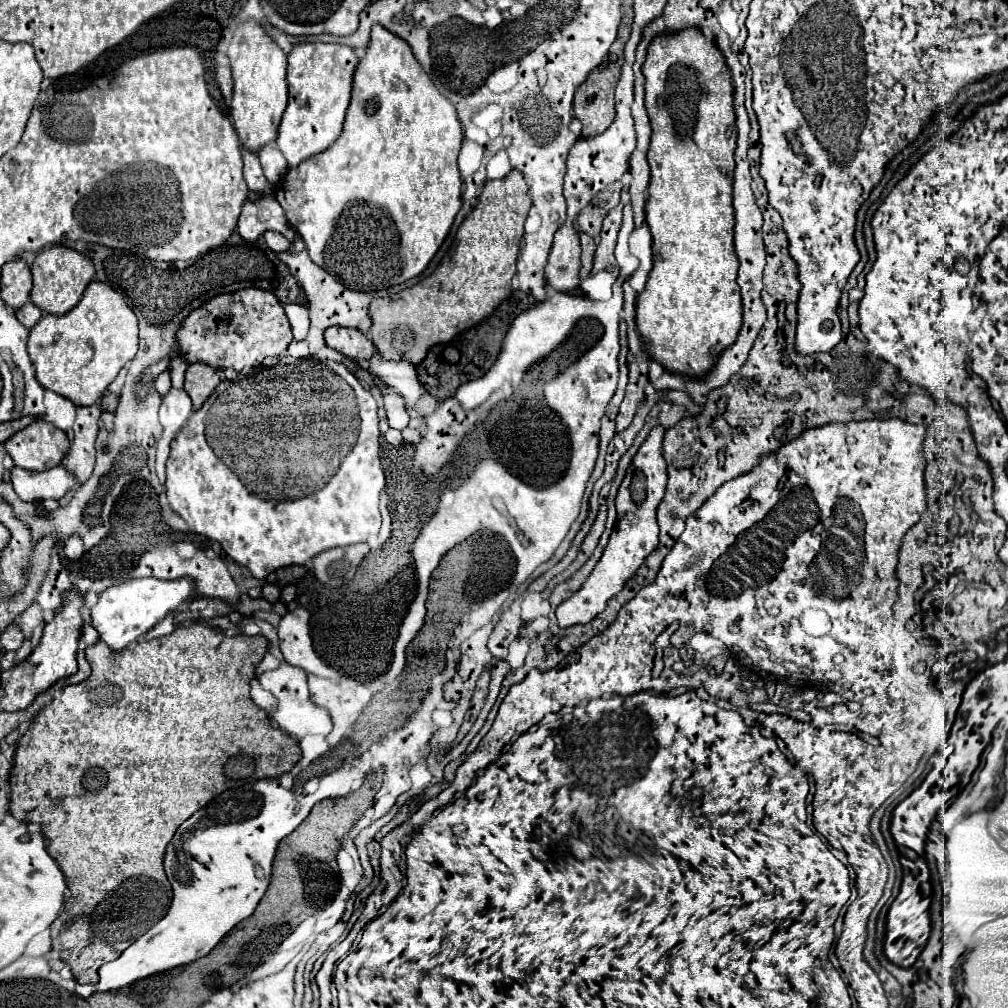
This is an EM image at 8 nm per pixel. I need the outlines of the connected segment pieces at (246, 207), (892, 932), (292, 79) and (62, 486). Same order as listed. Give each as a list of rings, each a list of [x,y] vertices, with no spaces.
[[[263,195],[257,201],[247,199],[243,203],[237,229],[245,241],[255,241],[259,235],[263,235],[269,229],[285,235],[289,241],[293,241],[293,235],[295,235],[293,227],[285,219],[285,211],[279,207],[277,199],[271,195]]]
[[[901,895],[896,897],[886,921],[884,953],[888,959],[909,959],[913,955],[917,955],[918,959],[931,934],[930,905],[930,897],[922,896],[919,902],[901,902]]]
[[[317,41],[293,45],[287,61],[289,103],[283,113],[275,145],[285,155],[289,167],[295,167],[303,159],[331,147],[341,135],[345,111],[351,99],[351,77],[359,59],[347,45]]]
[[[57,465],[43,473],[15,467],[11,471],[11,483],[15,493],[23,501],[39,501],[39,499],[61,499],[77,485],[77,477],[63,465]]]

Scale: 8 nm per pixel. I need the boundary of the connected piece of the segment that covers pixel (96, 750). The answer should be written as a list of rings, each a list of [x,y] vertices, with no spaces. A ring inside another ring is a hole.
[[[191,623],[191,625],[179,625],[171,635],[159,637],[159,639],[151,639],[151,641],[143,641],[137,643],[135,647],[125,647],[125,651],[109,651],[109,647],[105,647],[105,643],[97,641],[93,647],[87,647],[87,661],[91,663],[91,677],[77,683],[77,685],[67,685],[63,687],[63,691],[59,691],[53,701],[39,711],[39,715],[31,721],[29,729],[25,731],[25,735],[17,741],[17,753],[15,753],[15,769],[9,777],[11,783],[11,799],[9,799],[9,813],[25,823],[39,823],[41,825],[41,833],[47,839],[49,837],[49,853],[51,857],[59,863],[65,879],[67,879],[67,887],[71,891],[71,897],[67,899],[61,915],[53,921],[51,931],[55,931],[55,927],[59,927],[59,933],[51,933],[51,941],[53,941],[53,949],[59,949],[59,957],[71,967],[71,973],[75,975],[75,979],[79,983],[97,983],[97,969],[107,963],[117,959],[137,937],[141,937],[145,931],[149,931],[169,909],[171,905],[171,885],[167,881],[167,875],[163,871],[163,855],[165,855],[165,847],[171,841],[175,829],[195,811],[199,811],[203,805],[207,805],[213,797],[215,797],[215,775],[217,771],[221,773],[221,777],[229,777],[229,779],[263,779],[278,778],[279,775],[289,771],[297,763],[297,741],[289,735],[285,735],[283,731],[279,731],[277,727],[271,725],[267,713],[263,709],[259,709],[251,697],[249,697],[249,681],[255,677],[255,661],[261,661],[263,653],[267,651],[267,639],[263,635],[257,637],[249,637],[249,635],[225,635],[221,629],[209,627],[209,625],[201,625],[201,623]],[[93,767],[101,767],[105,769],[105,787],[99,787],[95,791],[81,787],[77,789],[75,781],[81,779],[89,769]]]

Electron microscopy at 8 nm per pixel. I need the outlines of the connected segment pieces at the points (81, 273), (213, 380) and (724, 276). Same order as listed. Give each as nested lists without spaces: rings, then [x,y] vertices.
[[[53,245],[43,249],[33,265],[31,265],[31,275],[33,275],[33,291],[31,291],[31,301],[53,315],[61,315],[71,311],[83,297],[83,291],[95,277],[95,267],[91,259],[75,249],[63,247],[63,245]]]
[[[193,363],[187,367],[185,375],[185,391],[193,401],[193,409],[197,411],[207,397],[215,391],[215,387],[225,379],[223,369],[213,369],[203,363]]]
[[[681,29],[677,33],[661,33],[657,37],[653,37],[649,49],[647,49],[647,57],[643,63],[643,75],[645,75],[645,109],[649,113],[651,119],[651,145],[649,145],[649,153],[647,153],[647,161],[651,167],[651,185],[649,185],[649,199],[645,205],[645,221],[651,229],[653,235],[653,269],[649,273],[649,279],[645,283],[643,293],[637,297],[637,305],[635,305],[635,321],[637,321],[637,329],[643,337],[645,349],[647,353],[659,361],[665,369],[669,371],[677,371],[677,373],[685,373],[685,375],[705,375],[709,371],[709,367],[715,365],[717,355],[729,347],[735,339],[737,333],[741,329],[741,295],[739,295],[739,285],[735,281],[737,277],[737,269],[739,269],[739,261],[733,249],[733,227],[735,227],[735,215],[733,215],[733,203],[731,203],[731,185],[733,185],[733,169],[735,169],[735,161],[733,161],[733,153],[735,153],[735,139],[737,139],[737,129],[735,129],[735,109],[733,109],[733,83],[731,83],[731,71],[725,63],[723,53],[719,51],[719,47],[715,45],[715,41],[707,39],[705,33],[701,29]]]

